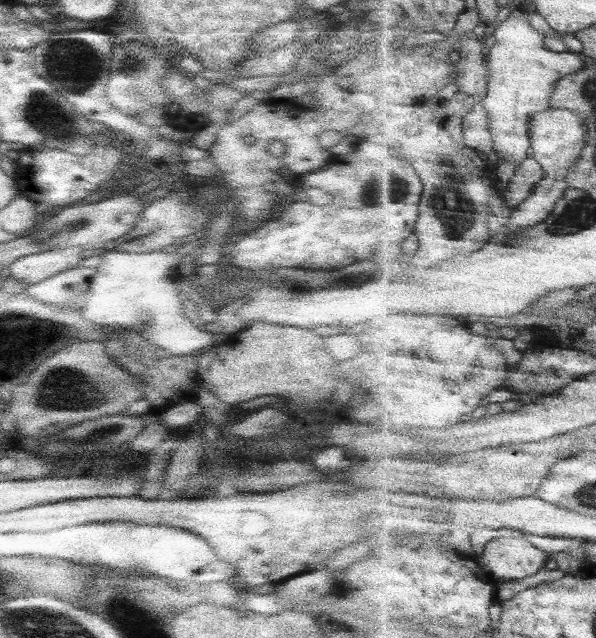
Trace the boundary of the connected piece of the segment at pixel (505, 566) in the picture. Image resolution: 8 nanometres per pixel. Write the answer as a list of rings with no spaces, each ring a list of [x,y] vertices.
[[[499,537],[486,545],[479,564],[495,579],[511,582],[541,572],[545,564],[552,564],[553,555],[537,548],[526,537]]]

